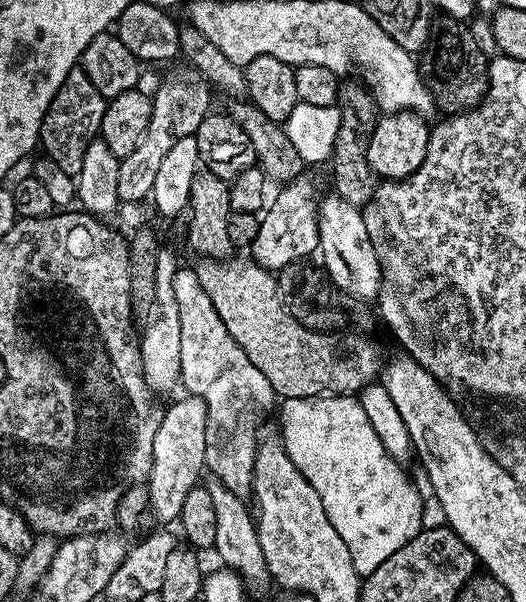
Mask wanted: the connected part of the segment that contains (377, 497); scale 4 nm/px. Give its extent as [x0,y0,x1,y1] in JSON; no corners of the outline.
[278,396,422,575]

